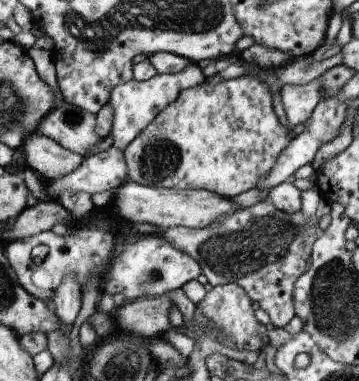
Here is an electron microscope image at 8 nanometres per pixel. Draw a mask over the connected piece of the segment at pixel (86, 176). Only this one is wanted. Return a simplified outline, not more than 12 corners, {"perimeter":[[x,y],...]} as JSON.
{"perimeter":[[124,149],[85,157],[74,173],[46,182],[62,193],[115,191],[128,177]]}

